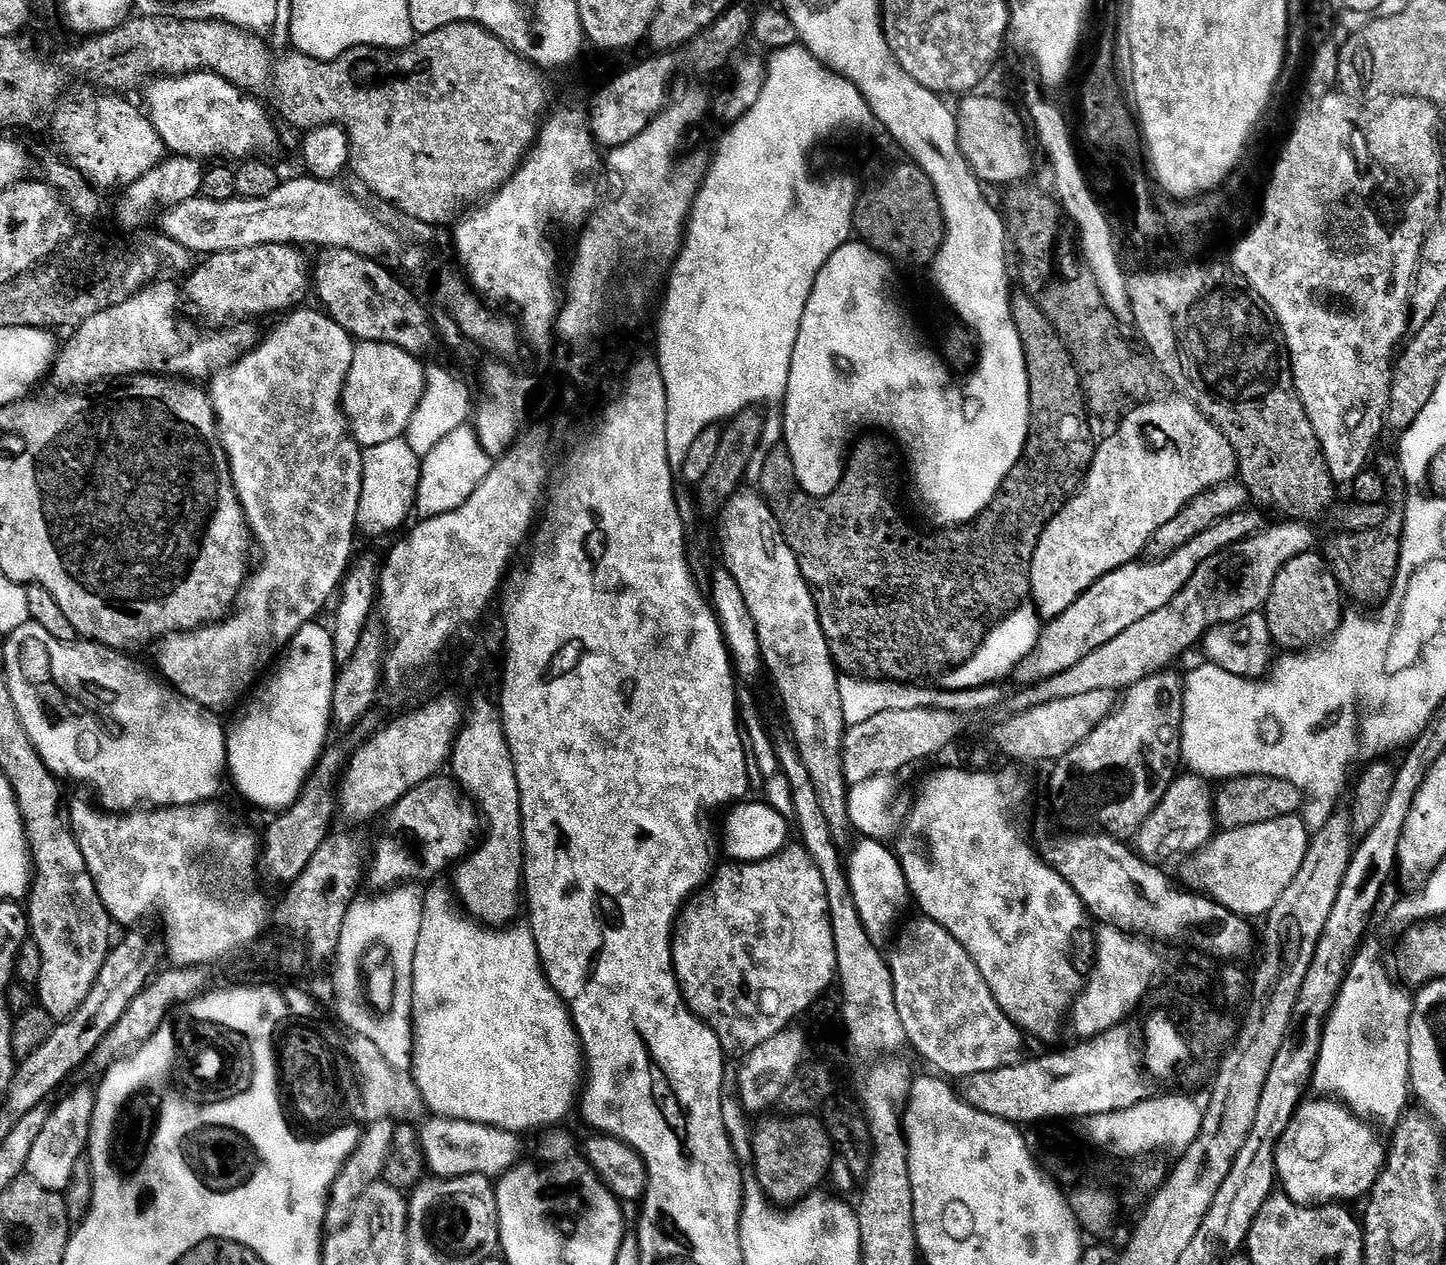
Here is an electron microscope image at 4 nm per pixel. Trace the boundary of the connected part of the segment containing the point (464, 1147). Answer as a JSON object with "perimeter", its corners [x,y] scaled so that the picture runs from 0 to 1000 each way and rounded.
{"perimeter":[[[302,884],[299,886],[299,889],[293,895],[293,901],[292,898],[292,908],[295,911],[295,919],[297,923],[302,926],[301,929],[302,930],[337,930],[338,931],[345,931],[351,929],[352,926],[360,919],[360,899],[356,895],[351,895],[346,892],[340,892],[335,889],[322,889],[320,885]]]}

